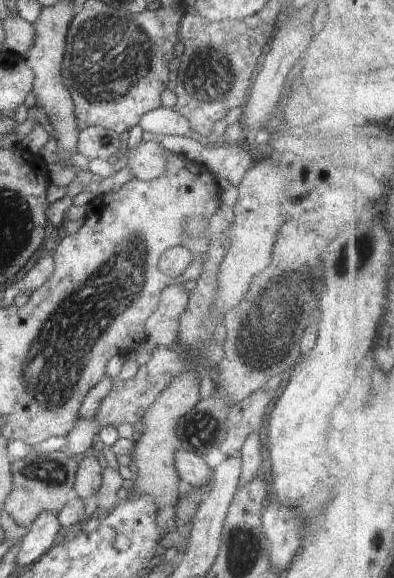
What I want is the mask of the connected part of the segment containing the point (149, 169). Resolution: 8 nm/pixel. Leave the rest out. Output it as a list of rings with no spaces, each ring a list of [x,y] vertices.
[[[157,140],[143,141],[132,150],[125,150],[121,158],[125,168],[133,171],[134,179],[151,181],[167,172],[166,155],[168,151]]]

